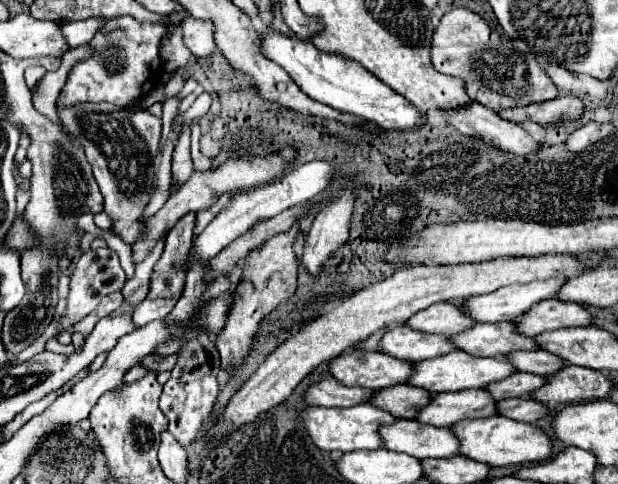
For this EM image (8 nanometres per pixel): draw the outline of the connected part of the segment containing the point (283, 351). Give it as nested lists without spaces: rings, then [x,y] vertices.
[[[572,256],[498,258],[490,262],[480,262],[480,264],[456,264],[456,266],[404,266],[402,270],[394,272],[386,280],[352,294],[334,310],[324,312],[322,316],[306,324],[300,332],[296,332],[292,338],[282,342],[258,366],[258,370],[244,382],[244,386],[232,396],[224,412],[224,420],[214,430],[210,430],[208,436],[212,442],[220,444],[220,440],[230,430],[252,422],[260,412],[266,412],[278,406],[280,402],[284,402],[314,368],[318,368],[324,362],[330,362],[332,358],[340,356],[346,348],[366,340],[378,330],[384,330],[396,324],[406,324],[410,316],[414,316],[418,310],[424,310],[430,304],[444,302],[444,300],[460,302],[466,296],[488,294],[498,290],[500,286],[544,280],[554,274],[564,274],[566,278],[572,278],[582,270],[586,270],[586,262],[580,262]]]

